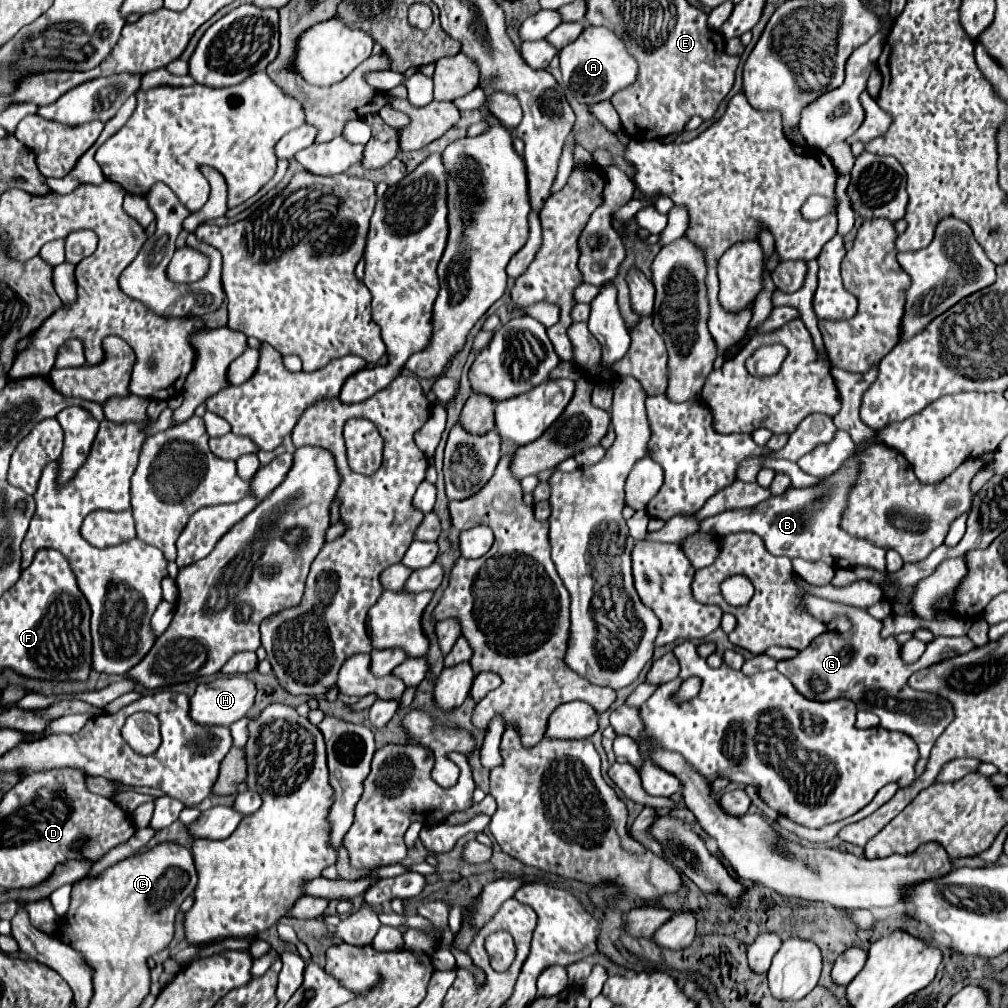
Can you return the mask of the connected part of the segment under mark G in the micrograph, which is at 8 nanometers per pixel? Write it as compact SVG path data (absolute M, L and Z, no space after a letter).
M866 613L864 629L852 629L848 633L824 631L796 657L788 661L778 661L777 670L786 675L792 681L792 685L808 699L814 699L814 701L828 701L828 699L840 699L840 697L852 699L858 709L864 709L864 711L858 711L858 721L856 721L858 729L878 727L878 717L880 717L880 723L884 729L910 735L920 749L920 759L926 759L938 735L954 719L954 709L950 701L938 703L938 699L928 707L908 705L906 681L912 673L920 671L922 667L918 667L918 663L912 663L912 665L904 663L900 657L902 645L896 641L896 635L890 635L884 639L880 631L882 631L882 621L876 621Z

